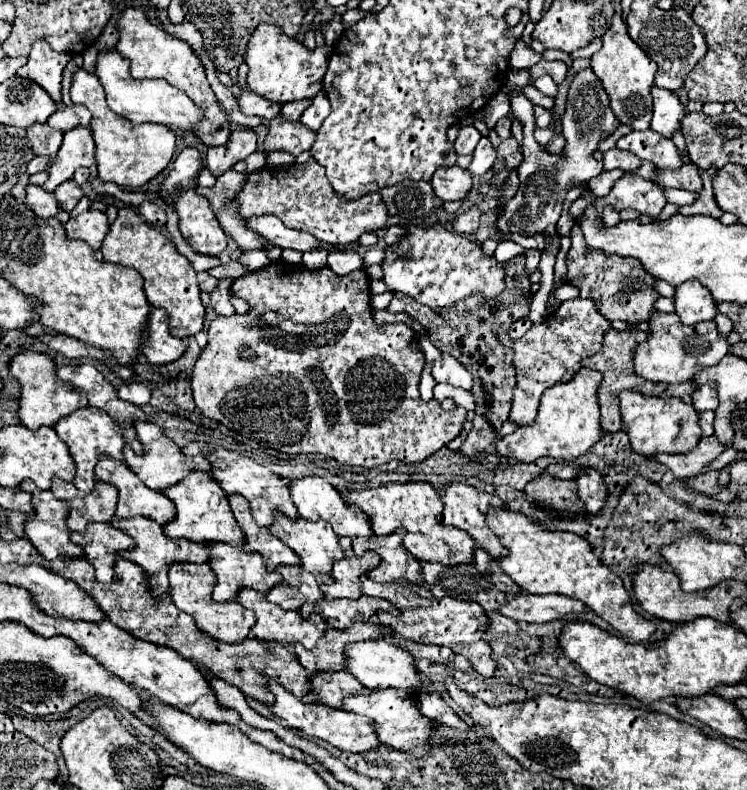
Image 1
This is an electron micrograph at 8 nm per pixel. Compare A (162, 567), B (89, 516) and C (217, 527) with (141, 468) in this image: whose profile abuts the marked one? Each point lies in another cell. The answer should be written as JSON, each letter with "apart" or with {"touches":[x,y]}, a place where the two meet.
{"A":"apart","B":"apart","C":{"touches":[177,482]}}

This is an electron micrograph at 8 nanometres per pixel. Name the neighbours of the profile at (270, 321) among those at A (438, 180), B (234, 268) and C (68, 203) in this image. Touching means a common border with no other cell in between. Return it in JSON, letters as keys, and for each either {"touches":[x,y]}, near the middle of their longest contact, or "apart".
{"A":"apart","B":{"touches":[241,275]},"C":"apart"}

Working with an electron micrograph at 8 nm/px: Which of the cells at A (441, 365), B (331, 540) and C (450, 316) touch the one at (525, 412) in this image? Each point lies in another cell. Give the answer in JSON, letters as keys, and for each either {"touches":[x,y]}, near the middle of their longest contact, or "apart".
{"A":"apart","B":"apart","C":{"touches":[516,378]}}

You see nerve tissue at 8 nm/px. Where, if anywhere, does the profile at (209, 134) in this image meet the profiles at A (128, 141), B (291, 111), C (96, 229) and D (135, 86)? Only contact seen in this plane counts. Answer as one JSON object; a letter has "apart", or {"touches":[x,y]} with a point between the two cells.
{"A":"apart","B":"apart","C":"apart","D":{"touches":[160,78]}}

